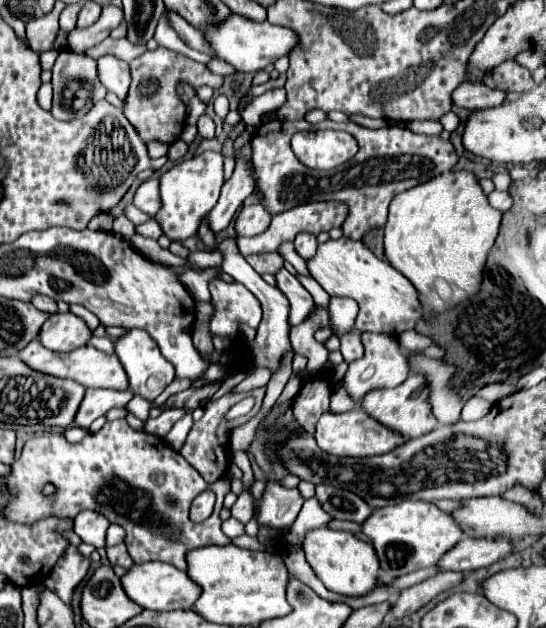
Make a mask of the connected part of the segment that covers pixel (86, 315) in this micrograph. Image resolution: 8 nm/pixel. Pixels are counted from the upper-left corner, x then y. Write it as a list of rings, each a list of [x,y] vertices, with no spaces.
[[[71,305],[71,313],[75,313],[77,317],[81,317],[81,319],[87,323],[87,327],[89,327],[91,331],[95,331],[95,329],[101,325],[101,321],[97,319],[97,315],[93,315],[91,311],[83,309],[83,305]]]

